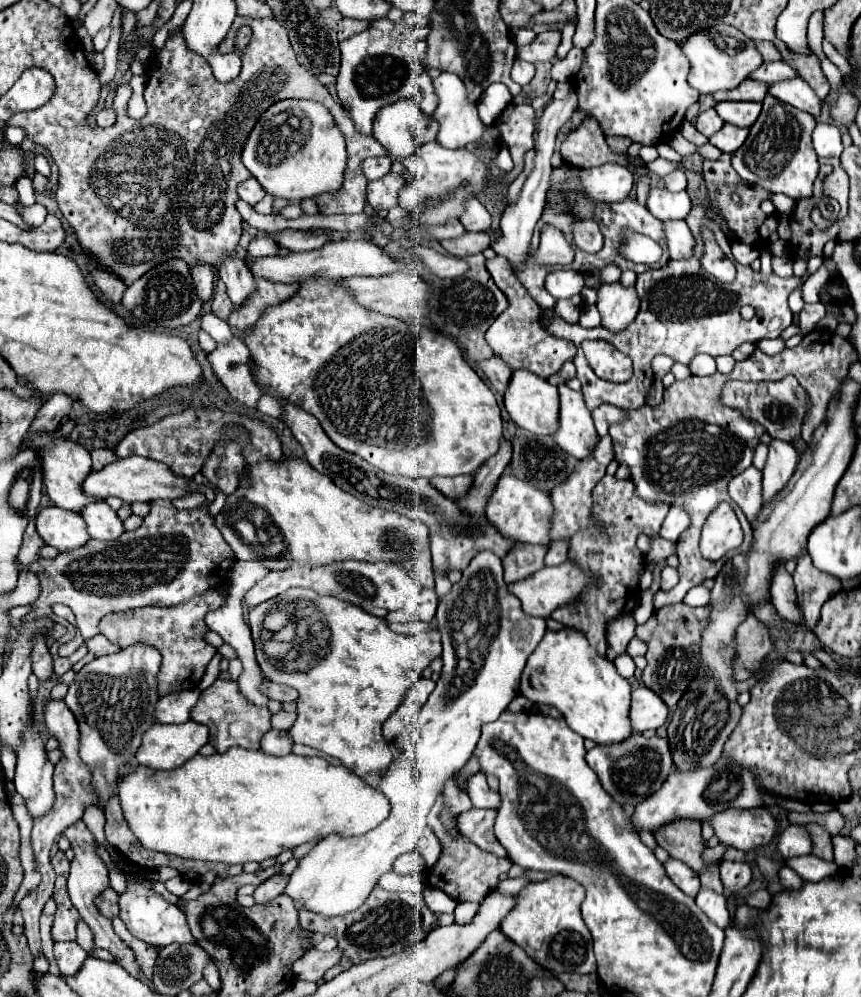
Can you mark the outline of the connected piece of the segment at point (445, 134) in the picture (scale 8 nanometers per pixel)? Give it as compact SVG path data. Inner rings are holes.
M441 73L433 79L433 87L437 91L437 109L433 111L433 119L439 123L437 143L445 149L467 149L473 147L473 143L479 143L483 135L483 123L477 115L477 107L465 97L463 81L453 73Z

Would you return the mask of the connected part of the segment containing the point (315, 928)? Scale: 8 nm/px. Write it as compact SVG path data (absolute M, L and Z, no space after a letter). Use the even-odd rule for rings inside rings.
M377 885L371 891L369 899L361 907L357 907L357 911L351 911L349 915L343 915L343 917L337 915L333 919L321 919L321 915L313 915L313 911L299 909L299 925L303 929L309 929L313 933L331 931L337 935L339 947L343 949L341 963L337 967L331 967L325 973L325 981L333 979L335 975L339 975L341 971L345 971L357 963L363 963L363 961L369 961L375 957L395 955L395 953L407 949L409 945L423 941L429 935L429 931L433 931L435 927L451 925L455 921L453 913L433 913L425 905L423 897L421 897L421 907L411 907L411 905L413 905L413 897L409 893L385 891Z

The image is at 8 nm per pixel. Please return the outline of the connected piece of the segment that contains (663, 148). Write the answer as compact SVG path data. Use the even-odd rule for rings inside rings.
M661 143L661 145L656 146L657 151L659 151L659 157L667 159L667 161L673 161L673 163L679 163L681 161L681 155L667 143Z

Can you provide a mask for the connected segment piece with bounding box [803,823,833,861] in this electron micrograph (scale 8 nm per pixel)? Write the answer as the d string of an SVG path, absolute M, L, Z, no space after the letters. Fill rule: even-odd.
M809 823L809 825L803 825L805 829L807 829L807 833L809 833L809 837L811 837L811 843L813 843L813 855L815 857L821 857L821 859L825 859L825 861L833 861L833 847L831 847L831 835L825 831L825 829L821 829L819 825L813 825L813 823Z

